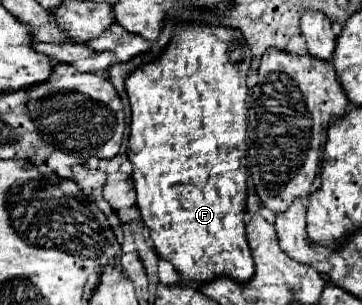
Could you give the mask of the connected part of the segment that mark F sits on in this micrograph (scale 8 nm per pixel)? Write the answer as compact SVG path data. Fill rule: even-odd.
M200 21L192 23L176 23L172 41L162 49L162 53L142 67L136 67L126 77L126 93L130 99L132 109L132 121L130 121L130 137L128 137L128 159L132 163L132 181L136 189L138 209L144 219L144 225L152 229L150 239L154 243L154 249L160 257L168 259L176 271L182 275L184 281L196 281L204 283L214 279L216 275L228 275L234 281L248 281L254 275L254 261L248 249L246 233L244 233L244 211L246 211L246 135L247 135L247 106L248 95L247 75L250 69L250 49L246 47L246 39L242 39L242 33L234 27L222 27L222 25L208 25Z

